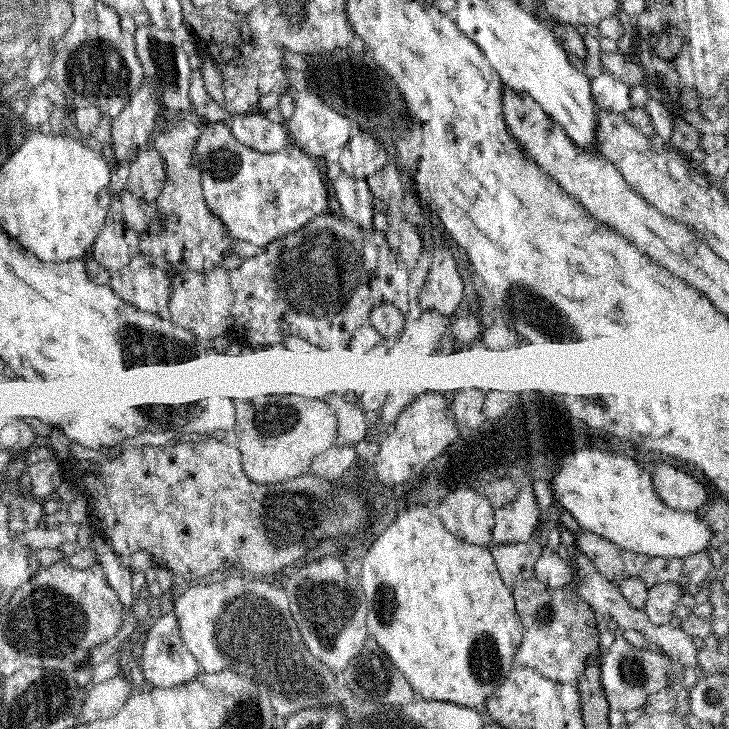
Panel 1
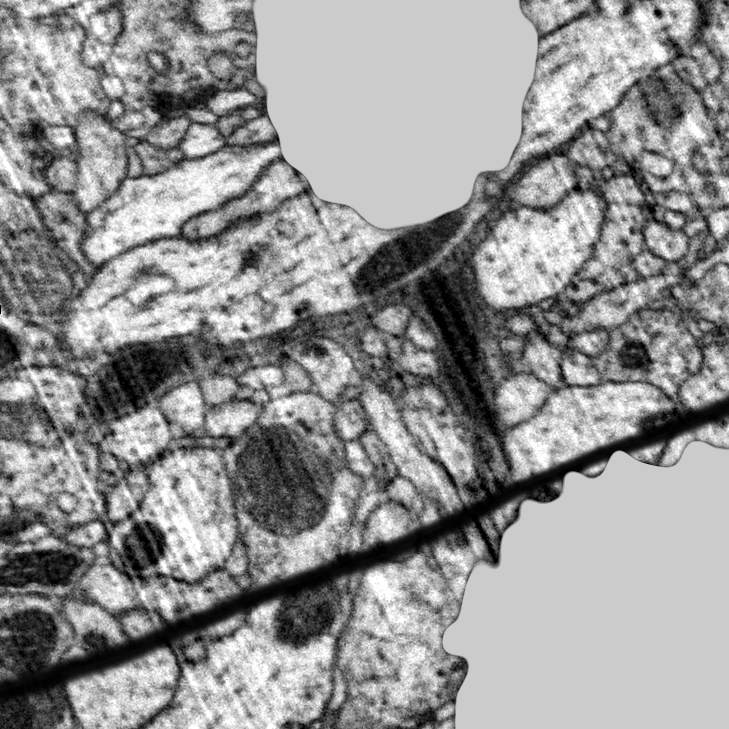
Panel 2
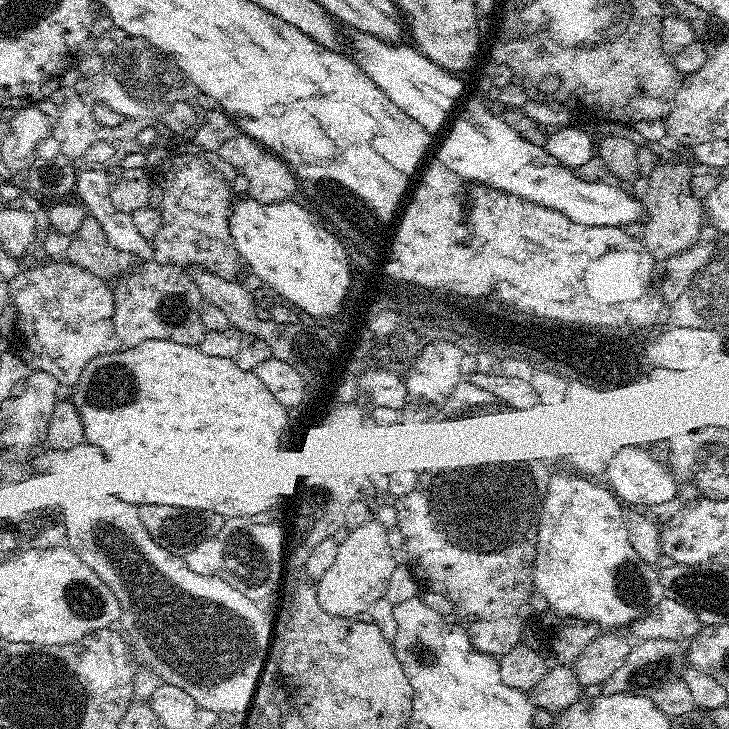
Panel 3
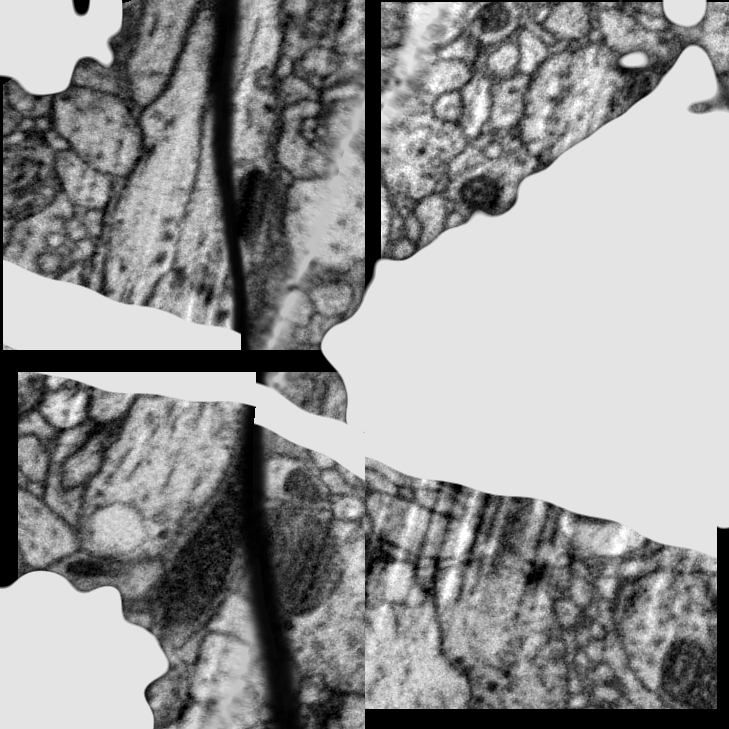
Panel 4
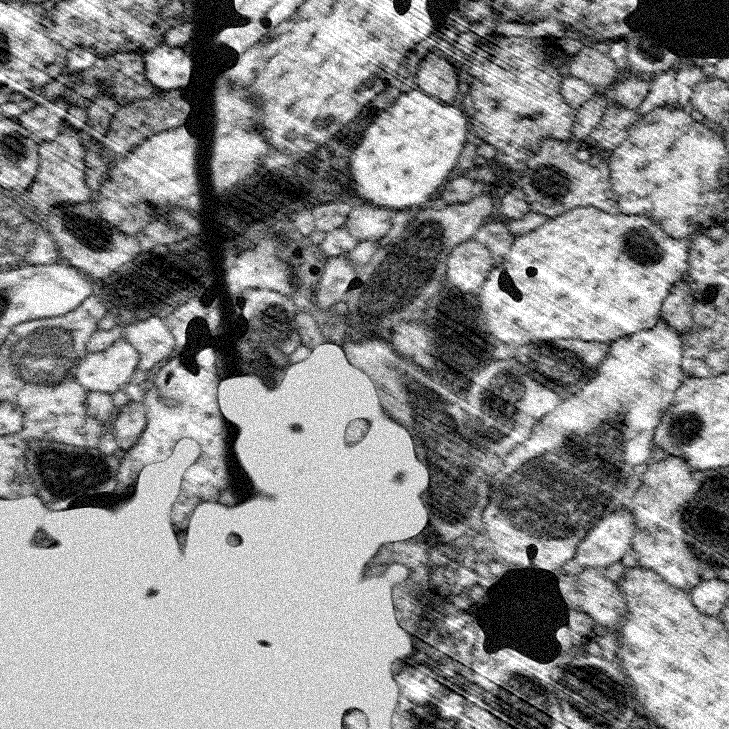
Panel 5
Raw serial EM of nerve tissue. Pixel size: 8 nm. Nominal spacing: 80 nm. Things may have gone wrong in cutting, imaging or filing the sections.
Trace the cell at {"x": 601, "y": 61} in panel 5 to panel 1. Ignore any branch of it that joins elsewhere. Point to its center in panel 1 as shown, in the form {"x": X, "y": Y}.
{"x": 662, "y": 598}

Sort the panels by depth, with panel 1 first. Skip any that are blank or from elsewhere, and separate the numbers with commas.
1, 2, 3, 4, 5

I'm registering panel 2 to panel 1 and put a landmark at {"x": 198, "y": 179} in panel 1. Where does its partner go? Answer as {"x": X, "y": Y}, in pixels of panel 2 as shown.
{"x": 157, "y": 572}

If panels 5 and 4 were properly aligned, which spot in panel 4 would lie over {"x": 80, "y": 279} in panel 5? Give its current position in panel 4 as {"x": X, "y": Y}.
{"x": 134, "y": 612}

